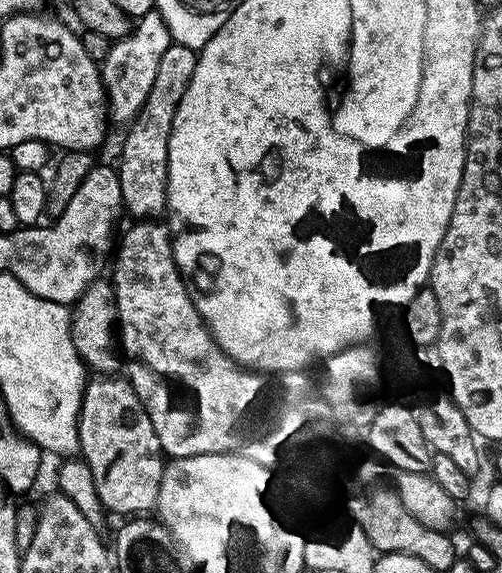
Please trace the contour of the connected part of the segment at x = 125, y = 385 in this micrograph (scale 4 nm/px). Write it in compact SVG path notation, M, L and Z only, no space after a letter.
M94 378L87 382L83 390L82 408L78 414L81 458L92 469L96 493L107 512L126 515L122 517L145 516L158 505L164 470L162 446L129 378Z

